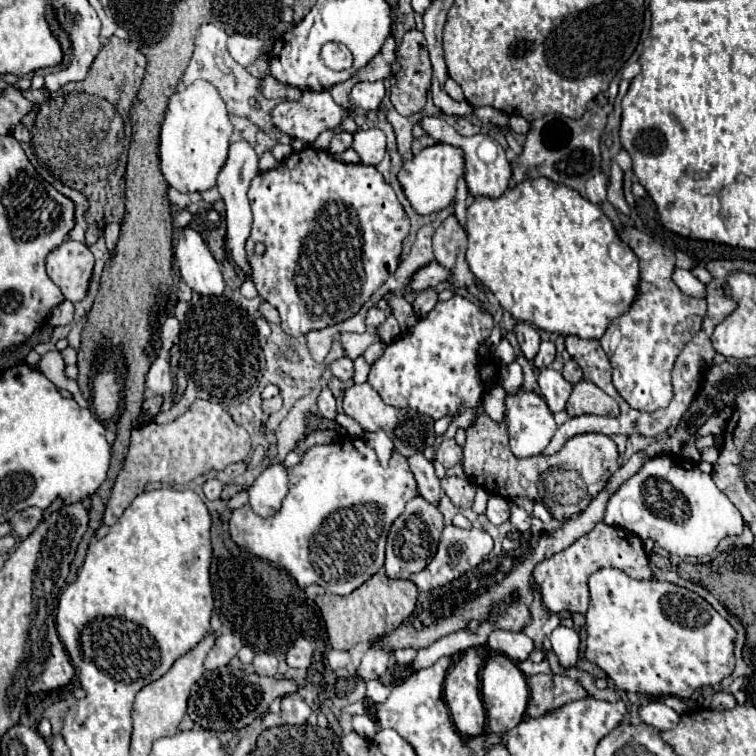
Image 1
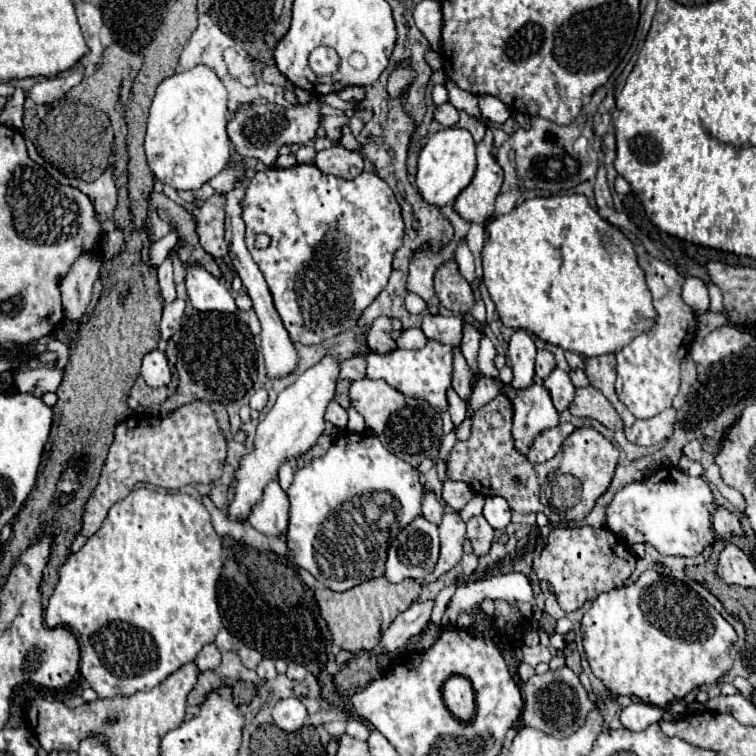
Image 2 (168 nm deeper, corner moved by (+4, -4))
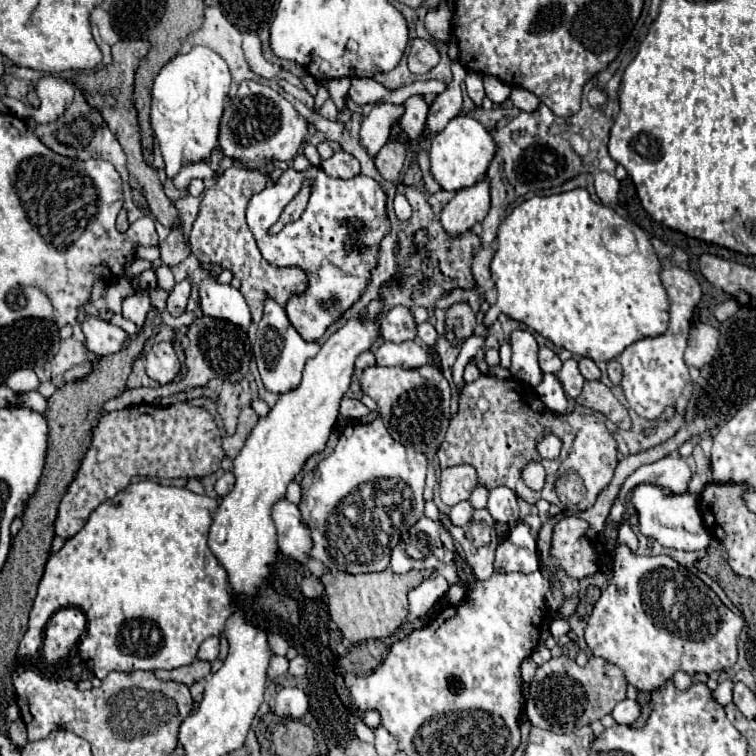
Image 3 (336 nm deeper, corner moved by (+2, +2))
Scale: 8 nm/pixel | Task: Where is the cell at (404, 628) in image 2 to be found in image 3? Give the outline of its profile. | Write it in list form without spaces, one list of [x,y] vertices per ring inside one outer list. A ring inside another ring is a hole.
[[[431,575],[421,581],[419,587],[409,591],[409,621],[423,617],[437,599],[441,599],[449,589],[449,583],[441,575]]]

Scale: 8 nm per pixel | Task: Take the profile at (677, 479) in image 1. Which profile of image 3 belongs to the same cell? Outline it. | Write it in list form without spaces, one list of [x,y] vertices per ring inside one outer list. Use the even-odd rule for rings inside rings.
[[[637,485],[631,493],[633,507],[639,515],[639,529],[643,535],[657,539],[663,547],[669,549],[683,549],[683,551],[701,551],[709,547],[711,533],[707,531],[701,511],[699,511],[699,497],[691,493],[675,495],[665,487],[659,485]]]

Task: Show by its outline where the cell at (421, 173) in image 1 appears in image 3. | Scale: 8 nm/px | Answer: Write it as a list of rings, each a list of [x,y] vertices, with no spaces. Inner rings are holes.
[[[459,115],[451,119],[449,125],[431,139],[431,149],[429,149],[431,173],[437,179],[437,183],[447,191],[459,191],[471,187],[487,173],[487,167],[495,157],[495,151],[497,151],[495,139],[485,129],[485,125],[475,117]]]

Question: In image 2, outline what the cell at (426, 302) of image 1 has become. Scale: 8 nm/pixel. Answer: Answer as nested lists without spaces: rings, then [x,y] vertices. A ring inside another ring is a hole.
[[[423,315],[421,329],[425,337],[437,339],[441,343],[449,343],[453,346],[460,345],[462,339],[463,320],[458,317],[445,317],[442,315]]]

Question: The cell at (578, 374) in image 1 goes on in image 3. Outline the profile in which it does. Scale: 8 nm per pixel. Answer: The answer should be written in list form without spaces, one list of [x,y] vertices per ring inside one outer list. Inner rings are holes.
[[[581,359],[581,361],[579,361],[579,369],[581,369],[581,373],[583,373],[583,377],[585,377],[587,381],[593,381],[593,379],[599,379],[599,377],[601,377],[599,367],[597,367],[595,361],[591,361],[591,359]]]

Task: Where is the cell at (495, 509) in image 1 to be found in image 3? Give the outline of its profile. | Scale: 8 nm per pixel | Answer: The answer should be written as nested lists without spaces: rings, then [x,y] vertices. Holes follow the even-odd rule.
[[[495,487],[489,491],[489,505],[491,517],[499,523],[513,525],[519,519],[519,505],[517,495],[509,487]]]

